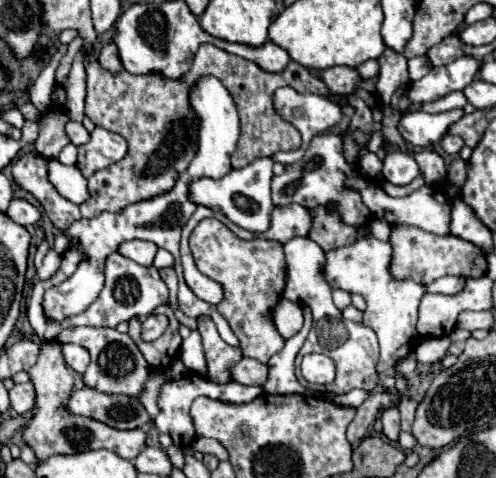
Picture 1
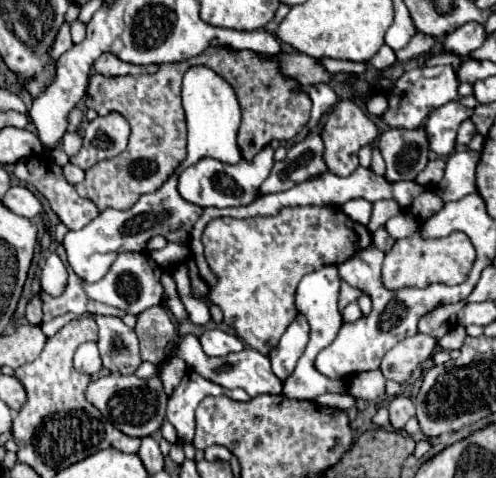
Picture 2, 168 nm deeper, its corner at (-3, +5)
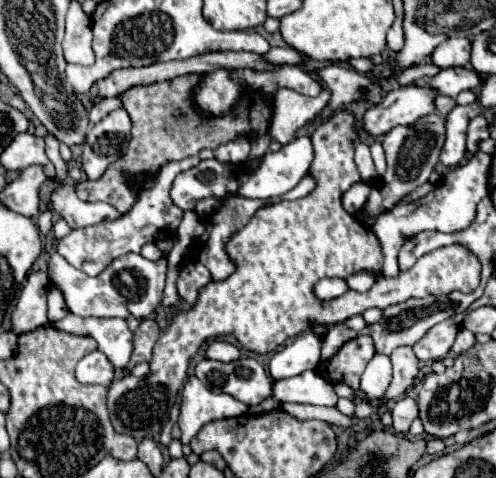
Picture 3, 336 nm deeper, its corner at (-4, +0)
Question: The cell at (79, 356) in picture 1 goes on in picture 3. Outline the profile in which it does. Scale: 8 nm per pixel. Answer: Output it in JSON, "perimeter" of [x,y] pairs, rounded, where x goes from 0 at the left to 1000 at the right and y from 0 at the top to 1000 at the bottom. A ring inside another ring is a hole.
{"perimeter":[[[200,732],[175,741],[159,762],[155,762],[155,795],[163,803],[204,803],[220,808],[232,791],[232,770],[216,753],[216,745]]]}

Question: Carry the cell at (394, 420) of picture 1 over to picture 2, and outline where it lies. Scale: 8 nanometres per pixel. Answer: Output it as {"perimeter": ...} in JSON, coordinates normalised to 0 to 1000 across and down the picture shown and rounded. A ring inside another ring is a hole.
{"perimeter":[[[798,826],[786,847],[782,847],[782,860],[786,860],[786,885],[798,902],[806,902],[815,893],[815,885],[835,872],[835,843],[815,831],[815,826]]]}

